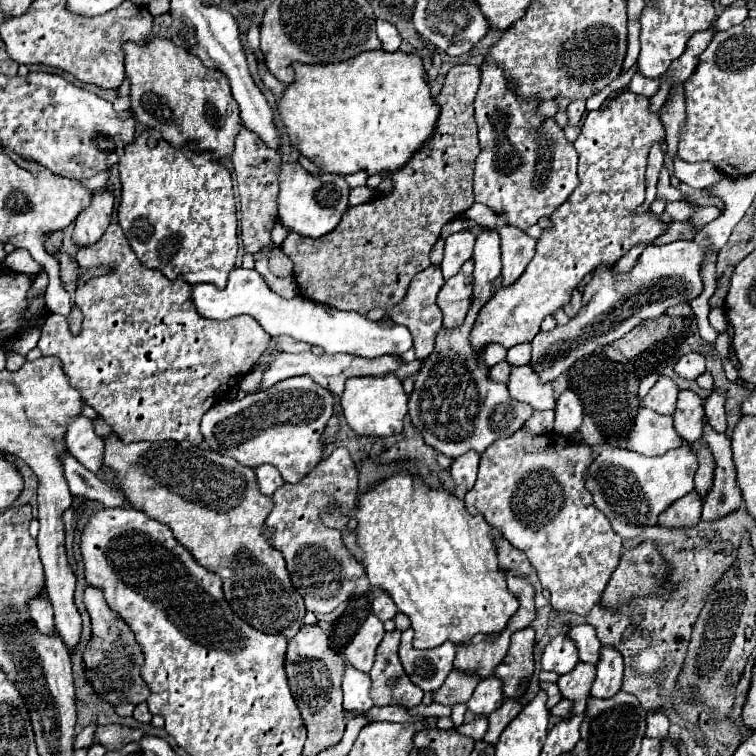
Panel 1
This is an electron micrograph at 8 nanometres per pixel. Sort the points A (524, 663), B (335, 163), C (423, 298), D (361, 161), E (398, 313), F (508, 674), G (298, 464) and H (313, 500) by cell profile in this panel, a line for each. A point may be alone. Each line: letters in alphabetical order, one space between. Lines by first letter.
A F
B D
C E
G
H

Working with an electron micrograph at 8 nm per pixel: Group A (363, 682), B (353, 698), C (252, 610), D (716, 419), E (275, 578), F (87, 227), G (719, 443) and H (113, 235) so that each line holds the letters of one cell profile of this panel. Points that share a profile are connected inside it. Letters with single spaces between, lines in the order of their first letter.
A B
C E
D
F
G
H

